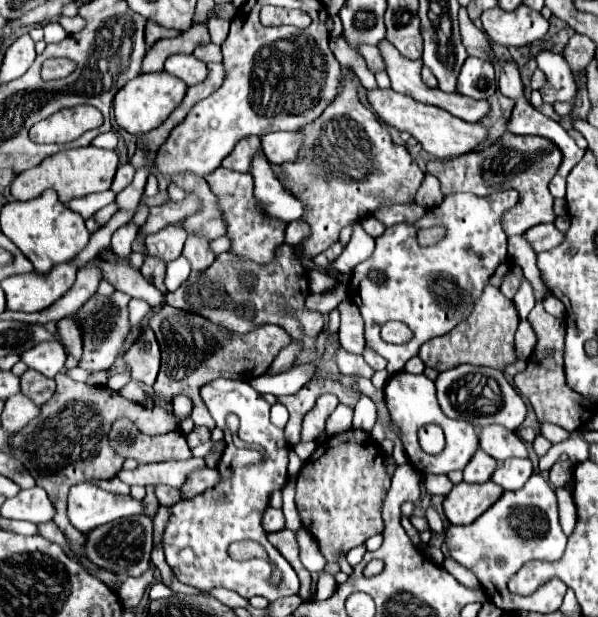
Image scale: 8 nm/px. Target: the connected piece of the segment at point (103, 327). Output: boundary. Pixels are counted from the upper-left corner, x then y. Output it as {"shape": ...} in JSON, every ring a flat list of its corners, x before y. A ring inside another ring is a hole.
{"shape":[[115,291,111,297,95,293,87,303,83,303,79,307,77,313,71,315,77,321,81,335,83,335,83,359,81,359,79,367,93,369,93,371,113,367,113,363,115,363,117,355,121,353,123,343,129,335,129,319,125,315,129,299,131,297,127,293,121,293,121,291]]}

